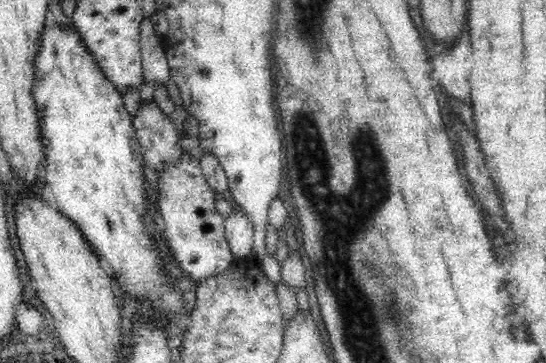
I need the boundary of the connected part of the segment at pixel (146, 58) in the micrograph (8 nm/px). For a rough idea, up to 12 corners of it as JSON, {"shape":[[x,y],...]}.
{"shape":[[149,17],[140,23],[143,75],[167,86],[171,76],[164,42]]}

